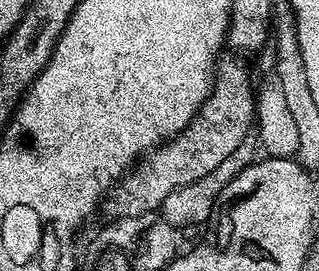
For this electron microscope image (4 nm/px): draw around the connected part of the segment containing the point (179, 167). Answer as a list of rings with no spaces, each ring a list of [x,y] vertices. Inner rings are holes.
[[[221,58],[214,72],[212,91],[190,125],[167,143],[153,147],[119,180],[120,188],[112,199],[115,214],[131,217],[159,212],[162,201],[166,201],[174,189],[182,189],[182,185],[190,185],[218,169],[218,165],[249,138],[248,130],[253,130],[255,117],[256,91],[247,69],[236,59]]]

